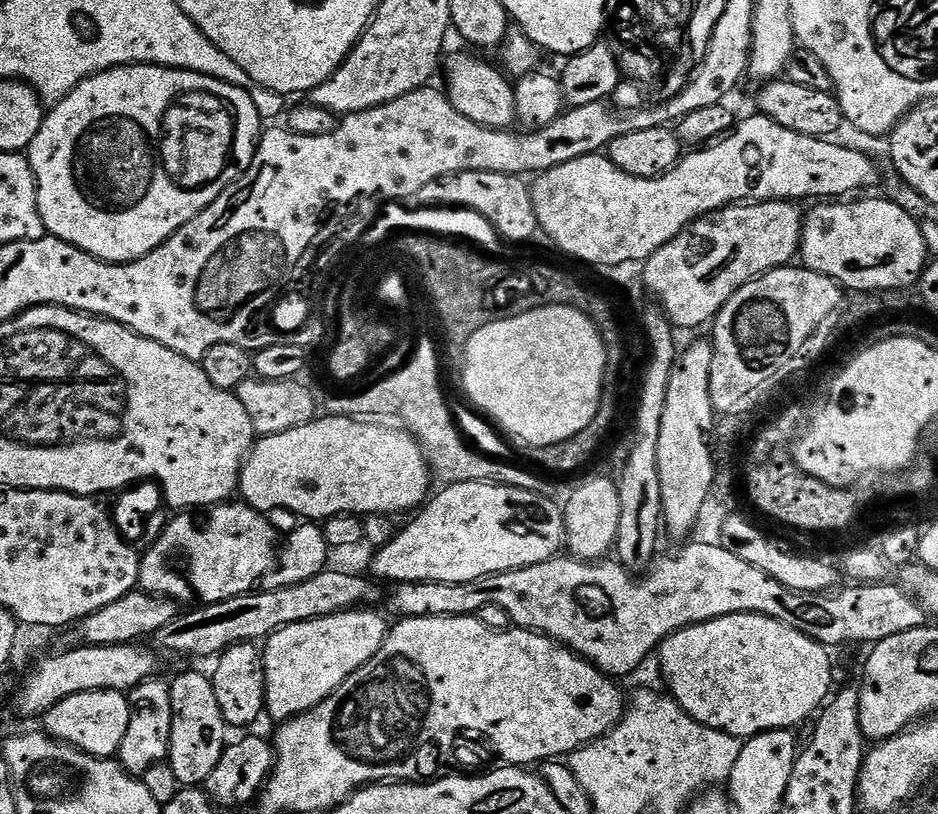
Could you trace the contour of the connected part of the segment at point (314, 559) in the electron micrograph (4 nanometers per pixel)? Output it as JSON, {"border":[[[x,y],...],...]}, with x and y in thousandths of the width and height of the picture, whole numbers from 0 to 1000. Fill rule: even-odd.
{"border":[[[259,617],[247,618],[184,633],[172,658],[157,670],[158,679],[149,684],[148,721],[192,744],[216,744],[274,725],[287,727],[313,720],[351,697],[352,674],[344,647],[324,641],[321,649],[297,658],[290,654],[289,638],[283,630]]]}

